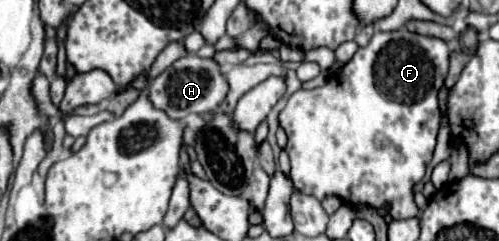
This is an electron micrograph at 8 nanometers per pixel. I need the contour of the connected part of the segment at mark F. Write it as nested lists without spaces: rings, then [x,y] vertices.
[[[397,28],[391,32],[375,32],[373,40],[365,46],[359,48],[355,52],[355,56],[343,66],[343,70],[339,74],[333,74],[331,84],[329,80],[325,82],[325,86],[321,88],[313,88],[313,90],[299,90],[295,92],[287,106],[283,108],[283,112],[279,114],[279,122],[283,126],[283,130],[287,132],[287,154],[291,160],[291,180],[293,186],[301,192],[309,192],[311,196],[317,196],[319,200],[323,200],[325,196],[341,196],[341,200],[349,206],[359,206],[359,204],[367,204],[373,208],[385,208],[389,206],[389,214],[393,218],[409,218],[409,216],[417,216],[419,208],[413,202],[413,186],[419,184],[425,178],[427,166],[431,164],[433,158],[433,150],[435,150],[435,138],[437,138],[437,130],[439,130],[439,122],[441,122],[441,112],[439,112],[439,100],[437,94],[443,88],[445,76],[449,72],[449,46],[445,40],[441,38],[431,38],[431,36],[423,36],[423,34],[413,34],[407,28]]]

